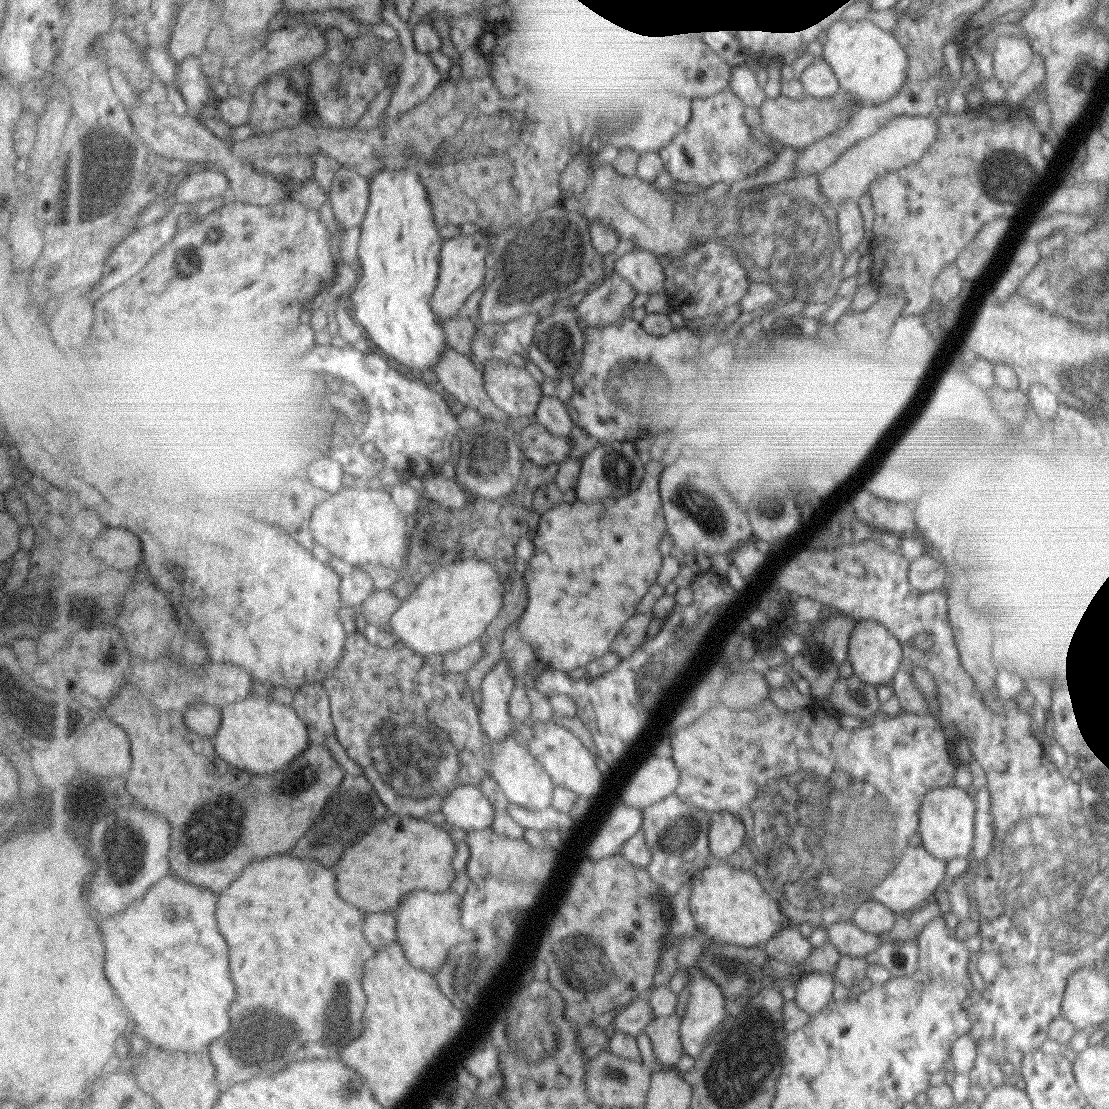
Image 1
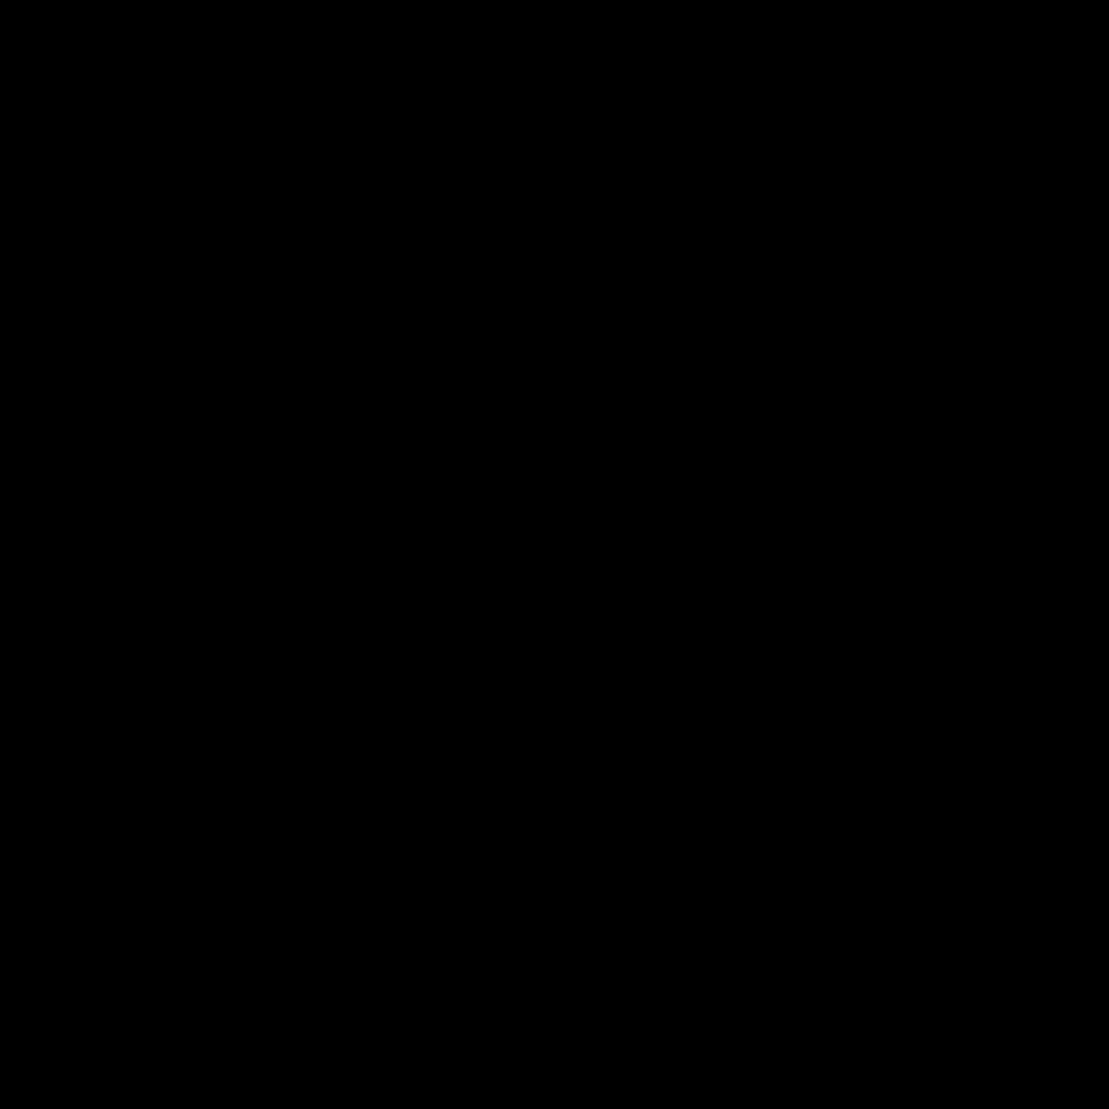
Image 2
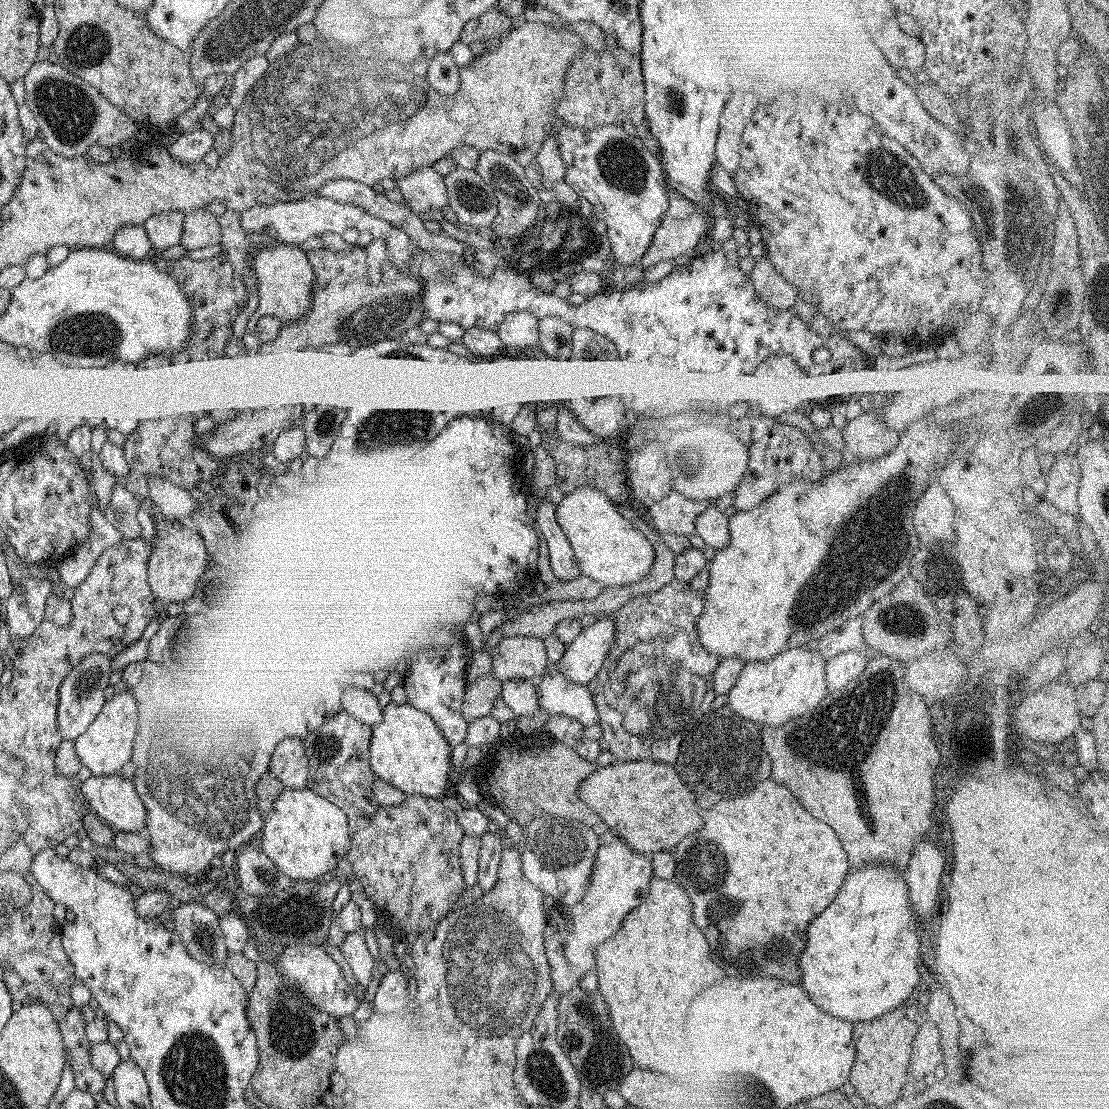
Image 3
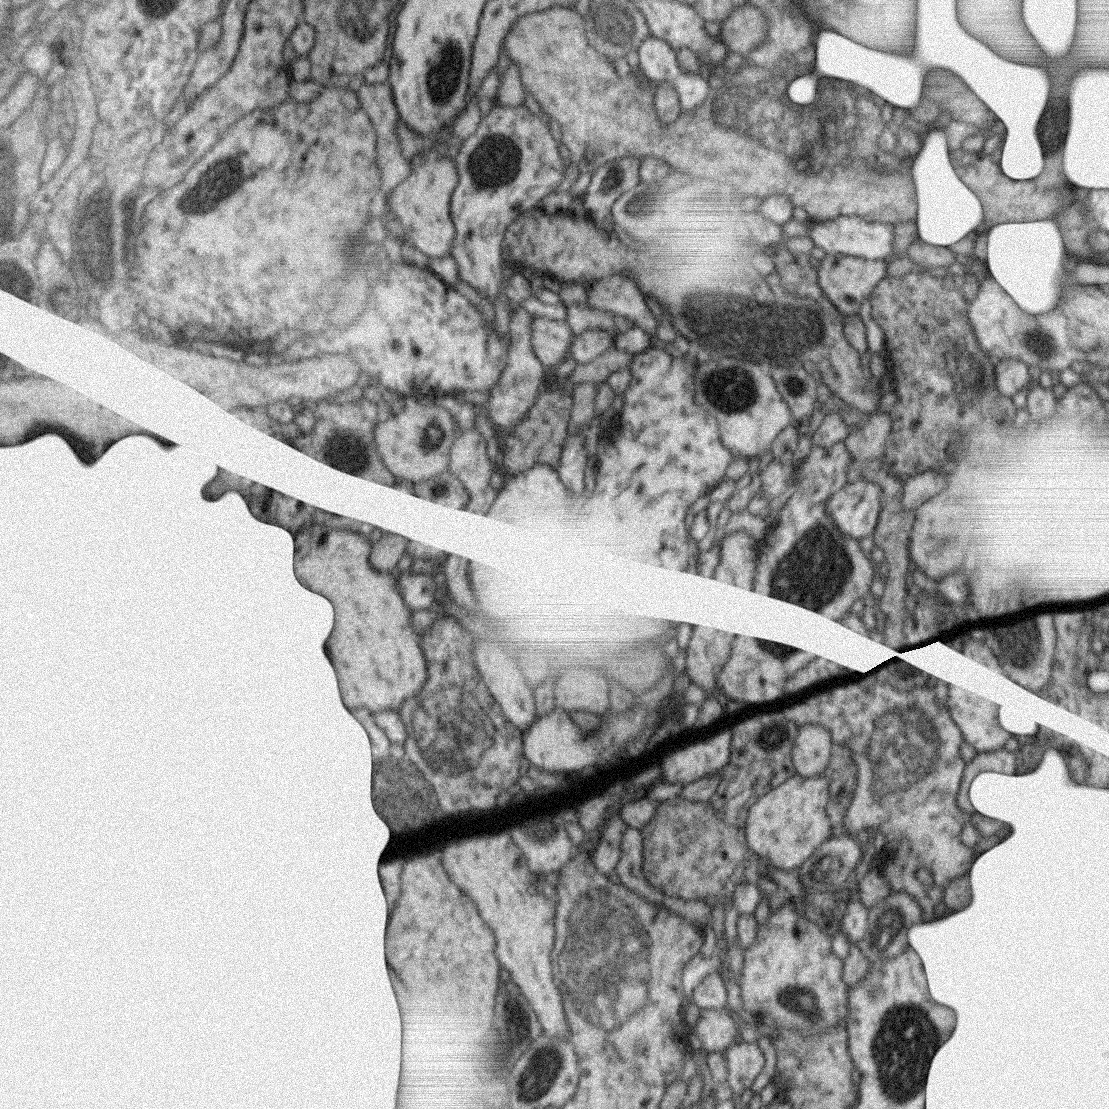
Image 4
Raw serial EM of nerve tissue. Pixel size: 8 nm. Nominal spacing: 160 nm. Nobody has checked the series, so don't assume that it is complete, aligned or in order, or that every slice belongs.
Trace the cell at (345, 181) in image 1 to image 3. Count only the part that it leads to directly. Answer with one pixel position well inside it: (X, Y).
(740, 106)

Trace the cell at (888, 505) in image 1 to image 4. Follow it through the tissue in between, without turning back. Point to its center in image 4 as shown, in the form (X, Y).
(781, 319)

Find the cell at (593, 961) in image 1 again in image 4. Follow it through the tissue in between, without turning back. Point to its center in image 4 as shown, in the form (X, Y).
(687, 853)

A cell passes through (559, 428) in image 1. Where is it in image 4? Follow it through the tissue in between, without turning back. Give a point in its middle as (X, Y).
(585, 347)

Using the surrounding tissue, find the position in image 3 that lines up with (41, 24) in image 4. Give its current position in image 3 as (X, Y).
(1073, 16)

